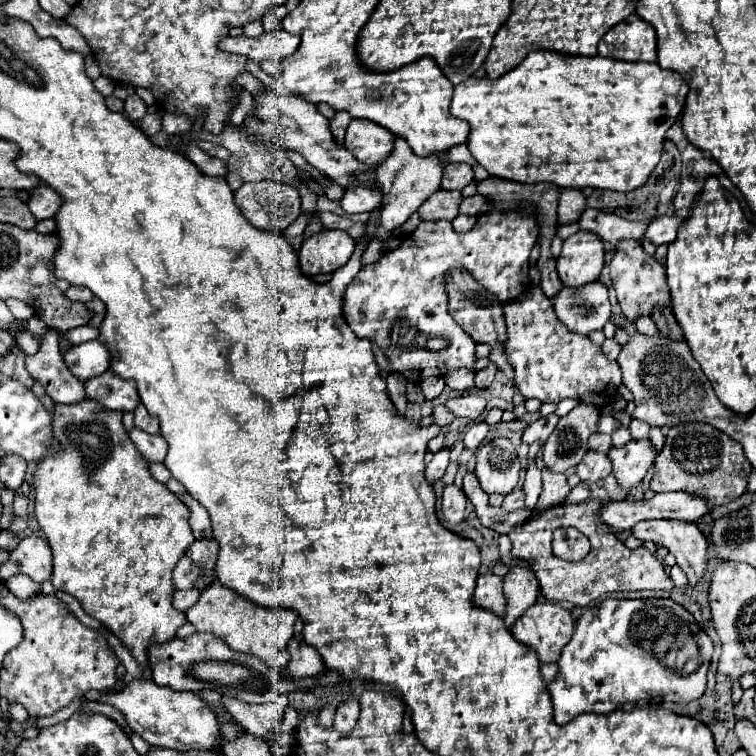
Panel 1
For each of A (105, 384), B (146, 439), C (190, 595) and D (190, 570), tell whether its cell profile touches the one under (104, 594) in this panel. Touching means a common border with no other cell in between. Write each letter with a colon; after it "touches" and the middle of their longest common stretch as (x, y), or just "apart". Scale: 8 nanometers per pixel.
A: touches (103, 405)
B: touches (137, 448)
C: touches (173, 605)
D: touches (172, 571)

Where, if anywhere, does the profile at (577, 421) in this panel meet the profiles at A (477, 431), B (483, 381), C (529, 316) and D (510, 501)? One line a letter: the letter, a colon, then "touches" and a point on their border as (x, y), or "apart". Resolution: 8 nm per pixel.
A: apart
B: apart
C: touches (590, 403)
D: apart

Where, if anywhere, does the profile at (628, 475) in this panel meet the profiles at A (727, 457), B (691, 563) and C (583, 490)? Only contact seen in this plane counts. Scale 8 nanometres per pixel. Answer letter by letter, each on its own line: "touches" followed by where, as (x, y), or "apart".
A: touches (655, 458)
B: apart
C: apart

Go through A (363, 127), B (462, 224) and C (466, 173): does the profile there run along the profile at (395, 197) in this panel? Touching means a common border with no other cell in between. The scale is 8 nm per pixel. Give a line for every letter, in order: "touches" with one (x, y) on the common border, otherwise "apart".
A: touches (388, 154)
B: apart
C: touches (441, 175)

